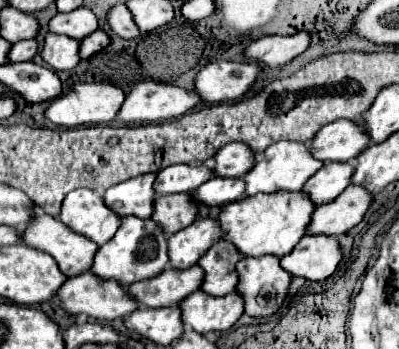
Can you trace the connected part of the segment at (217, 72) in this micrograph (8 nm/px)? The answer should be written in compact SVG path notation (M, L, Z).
M208 62L198 76L194 78L194 90L198 92L200 100L204 102L226 102L226 100L238 100L242 98L248 88L252 86L252 82L256 80L260 72L258 64L250 64L250 62Z

